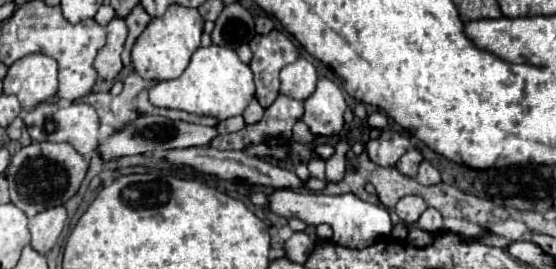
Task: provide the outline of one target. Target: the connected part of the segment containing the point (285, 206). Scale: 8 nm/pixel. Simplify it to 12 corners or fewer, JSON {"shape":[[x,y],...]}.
{"shape":[[275,189],[269,209],[365,249],[389,237],[385,207],[347,195]]}

